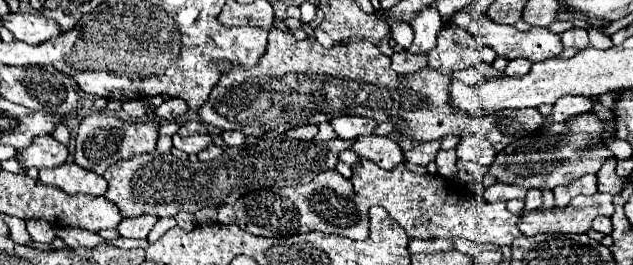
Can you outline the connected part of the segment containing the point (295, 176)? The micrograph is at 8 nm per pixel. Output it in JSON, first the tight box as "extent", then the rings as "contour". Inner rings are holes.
{"extent":[105,133,353,217],"contour":[[[263,133],[261,137],[247,137],[245,145],[229,147],[221,157],[203,165],[203,161],[177,159],[171,153],[145,153],[127,161],[119,161],[105,171],[109,189],[105,199],[115,203],[123,217],[139,217],[151,213],[157,217],[173,217],[177,211],[195,213],[203,207],[219,207],[237,201],[243,193],[263,187],[287,187],[311,181],[317,173],[333,169],[337,153],[345,151],[353,141],[333,139],[327,143],[317,141],[291,141],[283,133]]]}

